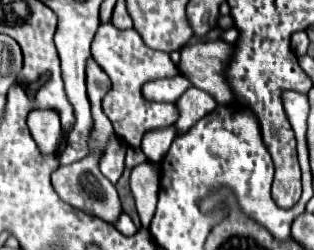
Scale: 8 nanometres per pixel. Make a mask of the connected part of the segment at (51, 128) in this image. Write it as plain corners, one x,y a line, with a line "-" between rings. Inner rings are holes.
33,110
27,118
27,126
31,130
31,136
39,144
41,152
49,154
57,150
61,124
59,124
59,114
55,110

